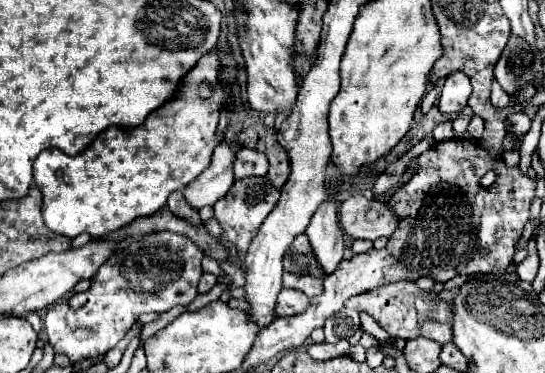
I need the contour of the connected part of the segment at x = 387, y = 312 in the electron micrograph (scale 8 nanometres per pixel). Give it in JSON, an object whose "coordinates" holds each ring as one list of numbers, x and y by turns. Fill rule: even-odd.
{"coordinates":[[410,280,390,284,388,288,374,288,370,292,358,294,346,302,346,308,354,308,358,312,370,314,392,338,404,338,404,340,418,338,424,320,436,318,440,322,448,322,448,316,452,314,450,304,440,302,436,298,436,292,422,292,416,286,416,282,410,282]]}

